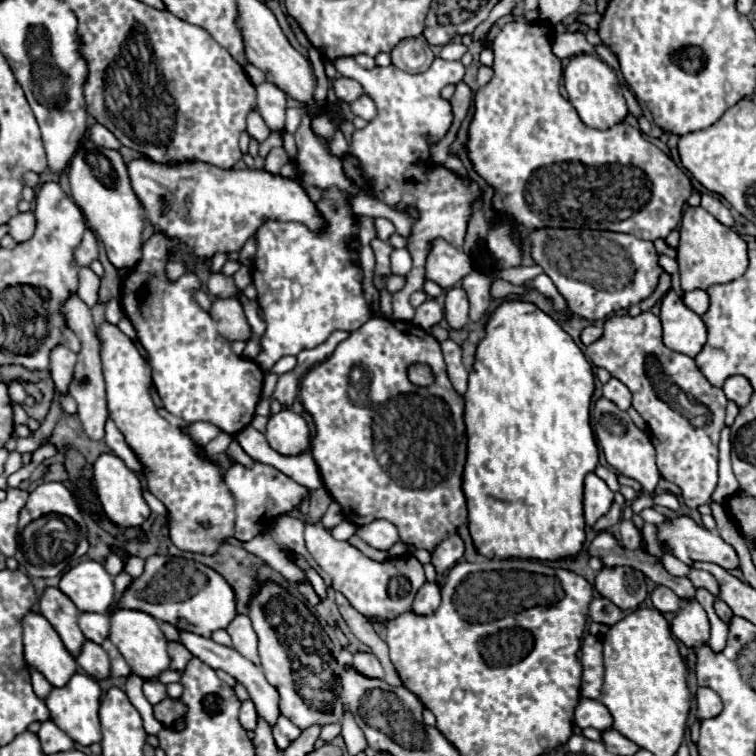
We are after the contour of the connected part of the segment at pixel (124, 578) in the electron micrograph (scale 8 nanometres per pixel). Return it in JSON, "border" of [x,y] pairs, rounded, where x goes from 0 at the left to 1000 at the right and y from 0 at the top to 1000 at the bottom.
{"border":[[[160,755],[157,761],[152,761],[152,766],[149,766],[149,771],[152,771],[152,790],[160,790],[163,787],[163,782],[171,776],[171,771],[173,771],[173,761],[168,761],[165,755]]]}

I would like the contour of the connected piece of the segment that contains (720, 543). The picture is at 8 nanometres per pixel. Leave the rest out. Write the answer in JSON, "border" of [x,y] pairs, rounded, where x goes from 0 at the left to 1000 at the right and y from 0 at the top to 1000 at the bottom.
{"border":[[[890,684],[872,694],[872,716],[882,716],[885,729],[909,747],[917,742],[940,742],[962,755],[978,750],[972,726],[911,684]]]}

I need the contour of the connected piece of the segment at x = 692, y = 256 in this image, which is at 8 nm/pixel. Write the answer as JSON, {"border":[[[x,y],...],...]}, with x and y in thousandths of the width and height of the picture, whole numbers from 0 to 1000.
{"border":[[[909,274],[898,300],[901,316],[896,327],[896,348],[901,361],[901,382],[935,382],[946,374],[964,374],[988,358],[988,321],[967,303],[954,298],[930,274]]]}

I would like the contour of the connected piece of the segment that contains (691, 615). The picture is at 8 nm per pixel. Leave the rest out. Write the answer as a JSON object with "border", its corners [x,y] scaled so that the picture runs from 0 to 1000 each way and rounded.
{"border":[[[906,795],[888,821],[890,840],[914,858],[925,858],[938,848],[938,819],[922,795]]]}

